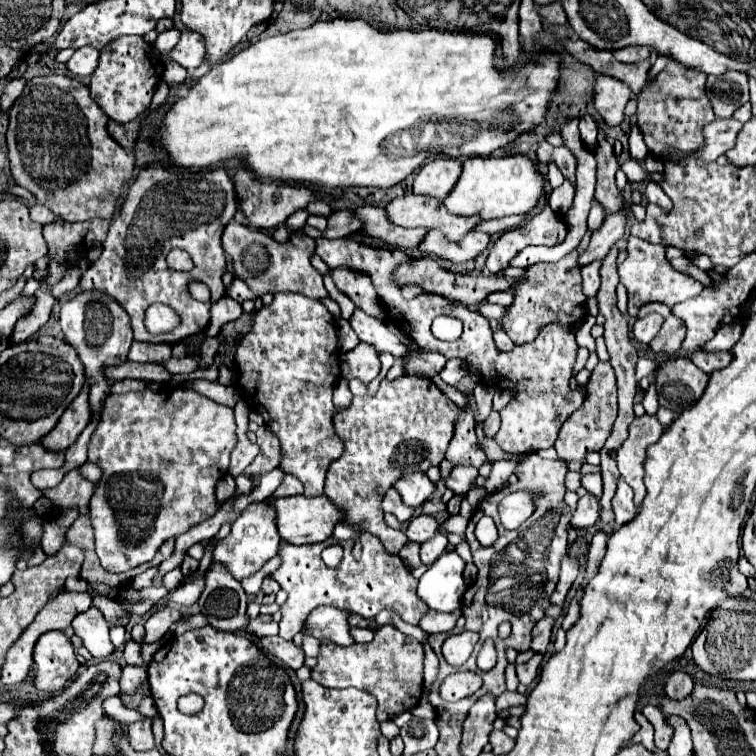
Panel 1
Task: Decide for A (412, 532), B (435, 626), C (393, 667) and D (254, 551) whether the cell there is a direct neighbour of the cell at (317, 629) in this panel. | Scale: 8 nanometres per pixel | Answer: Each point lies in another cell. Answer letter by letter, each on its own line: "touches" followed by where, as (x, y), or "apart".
A: apart
B: apart
C: touches (338, 644)
D: apart

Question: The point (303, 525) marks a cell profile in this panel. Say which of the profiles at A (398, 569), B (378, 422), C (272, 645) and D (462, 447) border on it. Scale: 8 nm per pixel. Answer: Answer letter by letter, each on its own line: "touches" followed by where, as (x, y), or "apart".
A: touches (305, 543)
B: touches (333, 505)
C: apart
D: apart

